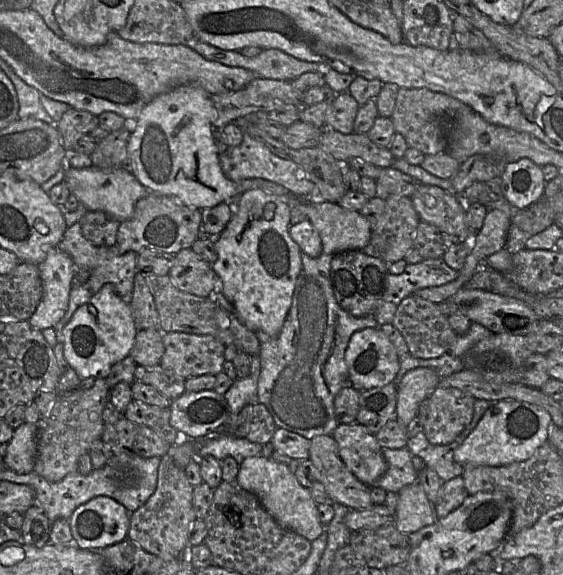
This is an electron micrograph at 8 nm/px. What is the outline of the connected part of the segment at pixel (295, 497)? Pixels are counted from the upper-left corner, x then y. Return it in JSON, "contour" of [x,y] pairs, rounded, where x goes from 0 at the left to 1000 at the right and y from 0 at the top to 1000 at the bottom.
{"contour":[[[464,791],[439,795],[425,809],[419,830],[425,843],[449,857],[471,887],[504,918],[538,932],[551,943],[563,937],[574,925],[563,877],[556,871],[551,850],[538,847],[510,807],[490,803],[481,795]]]}

